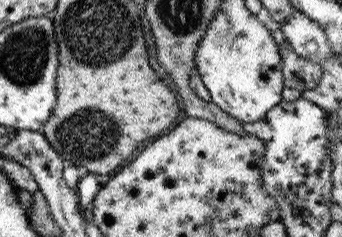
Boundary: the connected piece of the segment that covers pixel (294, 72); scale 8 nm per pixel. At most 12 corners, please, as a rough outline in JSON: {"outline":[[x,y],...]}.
{"outline":[[277,37],[282,84],[311,91],[322,70]]}

